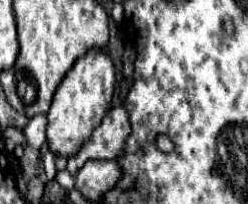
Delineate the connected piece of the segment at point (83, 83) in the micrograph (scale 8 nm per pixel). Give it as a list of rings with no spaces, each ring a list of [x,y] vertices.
[[[91,49],[85,57],[77,59],[71,71],[59,83],[51,109],[47,111],[47,143],[53,153],[73,157],[81,145],[91,137],[93,129],[101,123],[109,109],[109,101],[115,87],[115,69],[107,53]]]

